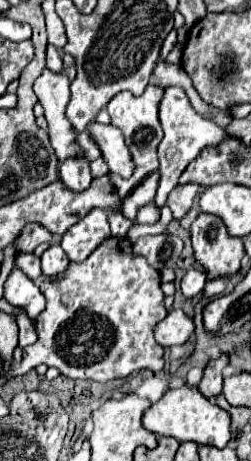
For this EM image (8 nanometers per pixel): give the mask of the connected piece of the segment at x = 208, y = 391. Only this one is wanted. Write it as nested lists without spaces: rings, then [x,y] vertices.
[[[220,355],[218,359],[210,361],[204,369],[204,377],[198,383],[198,389],[202,395],[206,397],[216,397],[222,391],[222,371],[224,367],[228,367],[228,359],[226,355]]]

